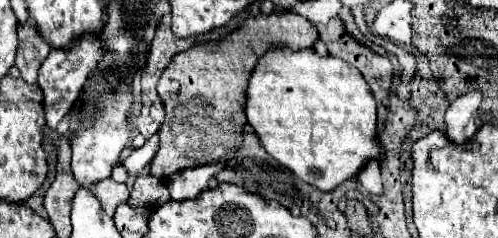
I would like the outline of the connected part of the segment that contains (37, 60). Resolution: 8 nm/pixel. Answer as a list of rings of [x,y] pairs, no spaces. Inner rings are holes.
[[[28,20],[24,26],[18,26],[18,52],[16,52],[16,68],[28,84],[36,84],[38,68],[42,60],[50,54],[52,46],[42,38],[38,26]]]

